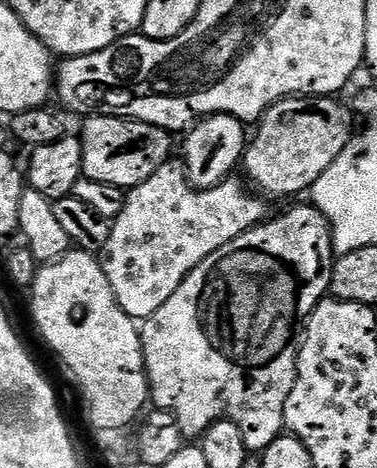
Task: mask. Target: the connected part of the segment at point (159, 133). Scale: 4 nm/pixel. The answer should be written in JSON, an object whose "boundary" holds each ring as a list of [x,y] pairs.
{"boundary":[[[97,114],[85,117],[81,123],[82,174],[87,180],[129,190],[152,178],[152,174],[171,159],[172,136],[163,128],[139,120],[127,120],[125,116]]]}

